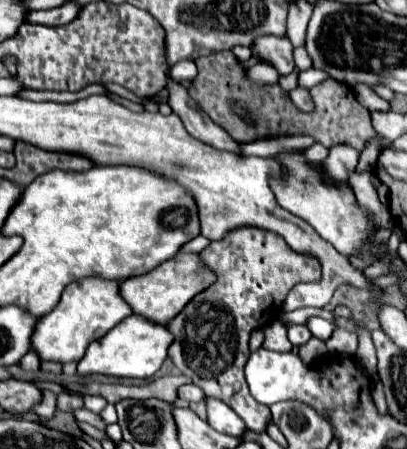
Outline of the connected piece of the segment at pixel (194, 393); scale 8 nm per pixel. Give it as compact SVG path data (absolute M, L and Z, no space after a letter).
M187 384L187 386L183 386L183 390L179 390L179 398L187 400L187 402L203 402L205 392L195 384Z

